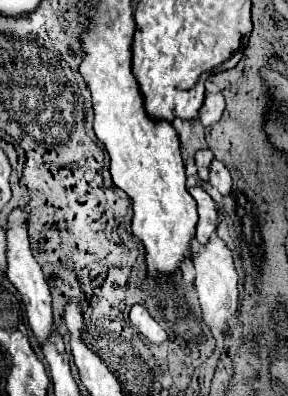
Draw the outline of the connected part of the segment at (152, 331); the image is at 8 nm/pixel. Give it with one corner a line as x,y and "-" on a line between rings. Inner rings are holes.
135,304
135,306
131,308
129,318
131,318
131,324
133,324
149,342
153,342
153,344
163,344
163,342
167,342
167,332
151,318
151,314
149,314
143,306

